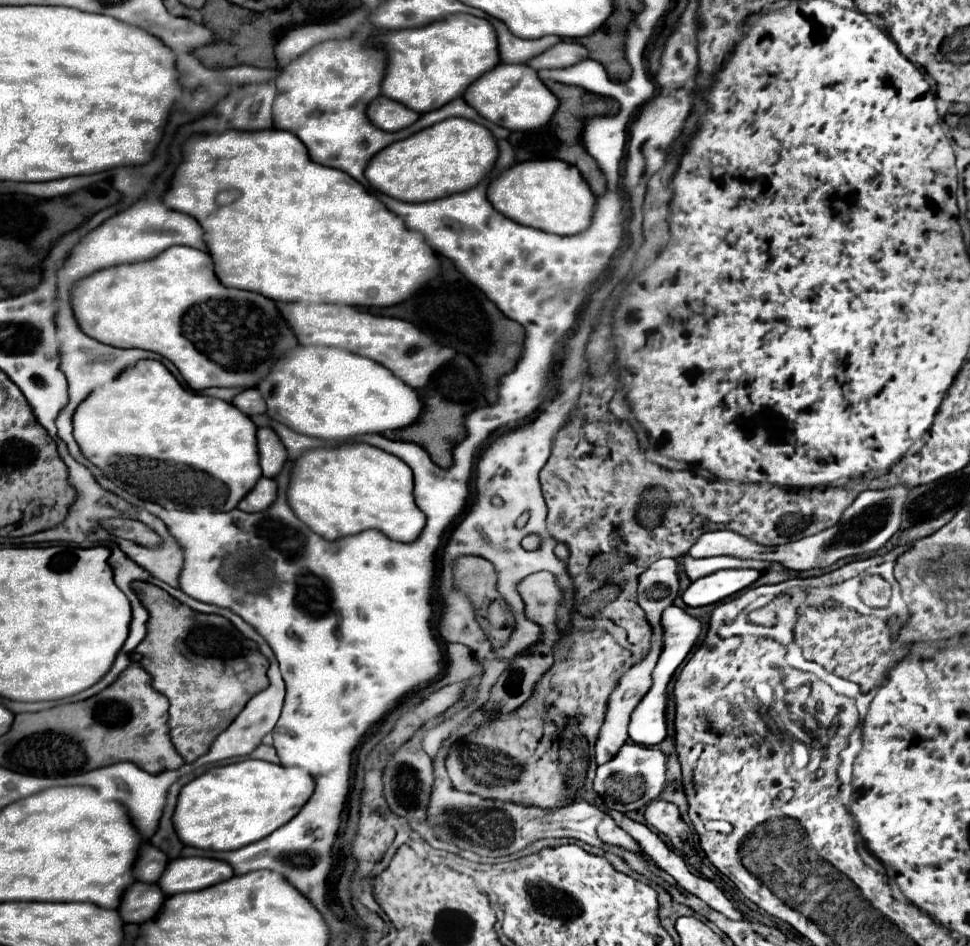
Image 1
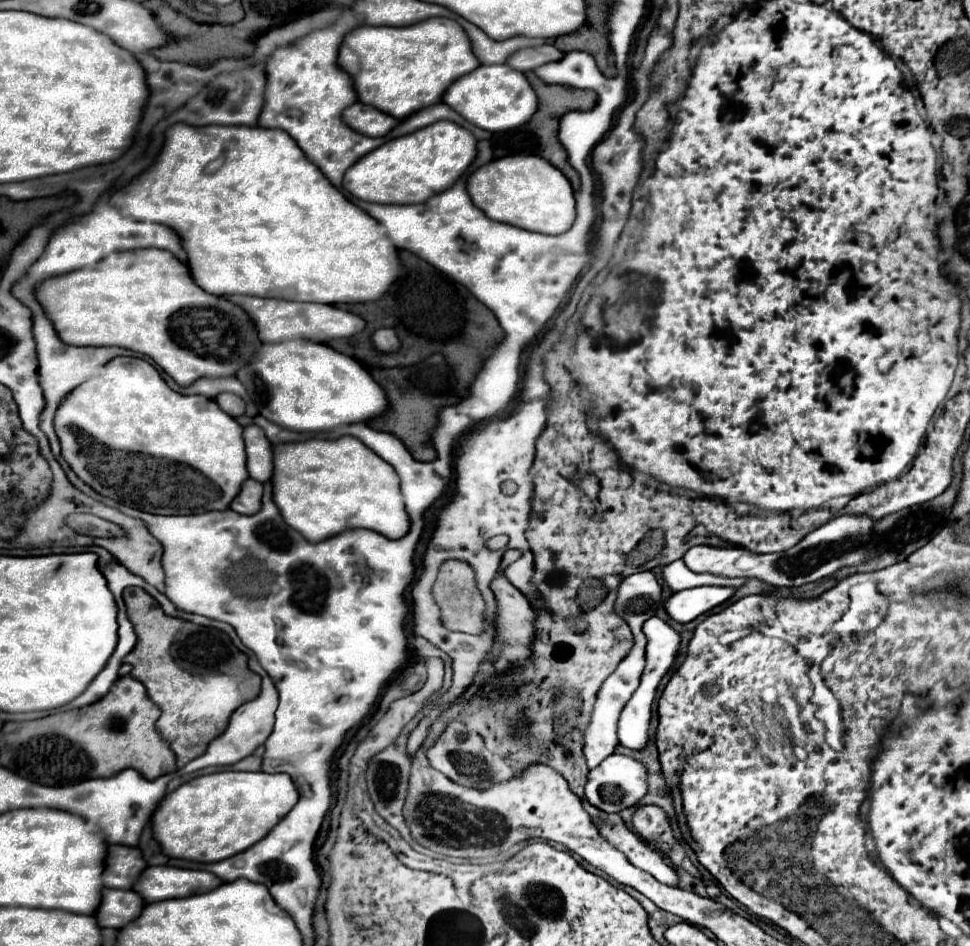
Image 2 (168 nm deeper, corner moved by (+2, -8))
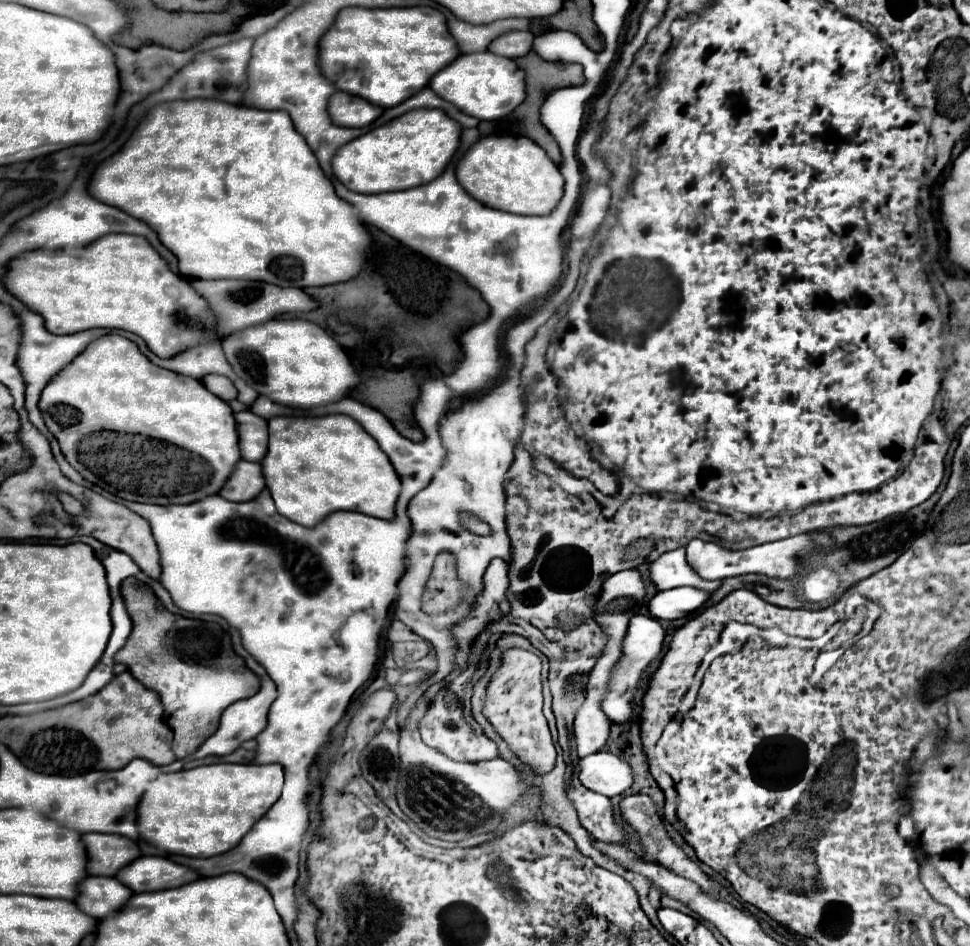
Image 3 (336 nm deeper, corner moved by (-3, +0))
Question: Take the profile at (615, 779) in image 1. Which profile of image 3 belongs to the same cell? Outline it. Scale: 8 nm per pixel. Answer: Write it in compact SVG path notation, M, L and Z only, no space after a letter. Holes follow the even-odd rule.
M600 751L588 755L586 759L580 759L580 767L582 767L580 771L582 785L606 797L622 795L634 783L630 763L608 751Z

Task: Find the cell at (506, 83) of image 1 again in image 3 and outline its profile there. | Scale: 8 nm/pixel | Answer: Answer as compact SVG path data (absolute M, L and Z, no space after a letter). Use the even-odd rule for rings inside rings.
M490 51L478 55L460 55L454 63L432 77L430 89L442 99L454 103L466 115L480 121L496 121L510 115L526 99L526 73L512 61Z

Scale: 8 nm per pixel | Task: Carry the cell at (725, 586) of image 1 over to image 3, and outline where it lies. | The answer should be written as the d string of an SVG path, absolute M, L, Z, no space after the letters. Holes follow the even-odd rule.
M676 587L660 591L650 601L650 615L656 619L682 619L700 609L708 601L710 593L696 587Z

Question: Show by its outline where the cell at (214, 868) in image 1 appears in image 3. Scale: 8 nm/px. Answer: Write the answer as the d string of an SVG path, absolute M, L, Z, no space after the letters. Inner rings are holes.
M142 857L130 863L126 871L118 871L116 877L122 879L122 883L126 883L126 887L130 887L134 893L146 893L182 887L200 879L200 873L166 857Z

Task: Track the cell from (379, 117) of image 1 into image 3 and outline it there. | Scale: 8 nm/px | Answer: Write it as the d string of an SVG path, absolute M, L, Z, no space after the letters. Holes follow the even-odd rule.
M336 91L328 103L332 123L340 127L368 127L382 115L382 111L382 107L344 91Z

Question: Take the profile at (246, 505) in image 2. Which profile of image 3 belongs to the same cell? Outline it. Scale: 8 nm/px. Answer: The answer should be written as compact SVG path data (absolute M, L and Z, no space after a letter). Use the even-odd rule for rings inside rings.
M244 459L238 461L232 477L228 479L226 487L220 491L220 495L228 501L252 501L260 495L260 491L264 489L264 475L262 475L262 467L258 463L246 463Z

